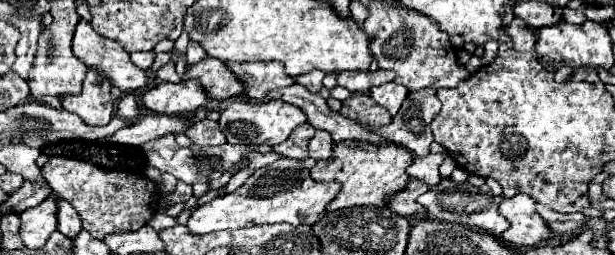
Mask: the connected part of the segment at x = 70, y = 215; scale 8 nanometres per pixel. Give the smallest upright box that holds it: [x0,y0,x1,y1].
[48,188,82,238]

